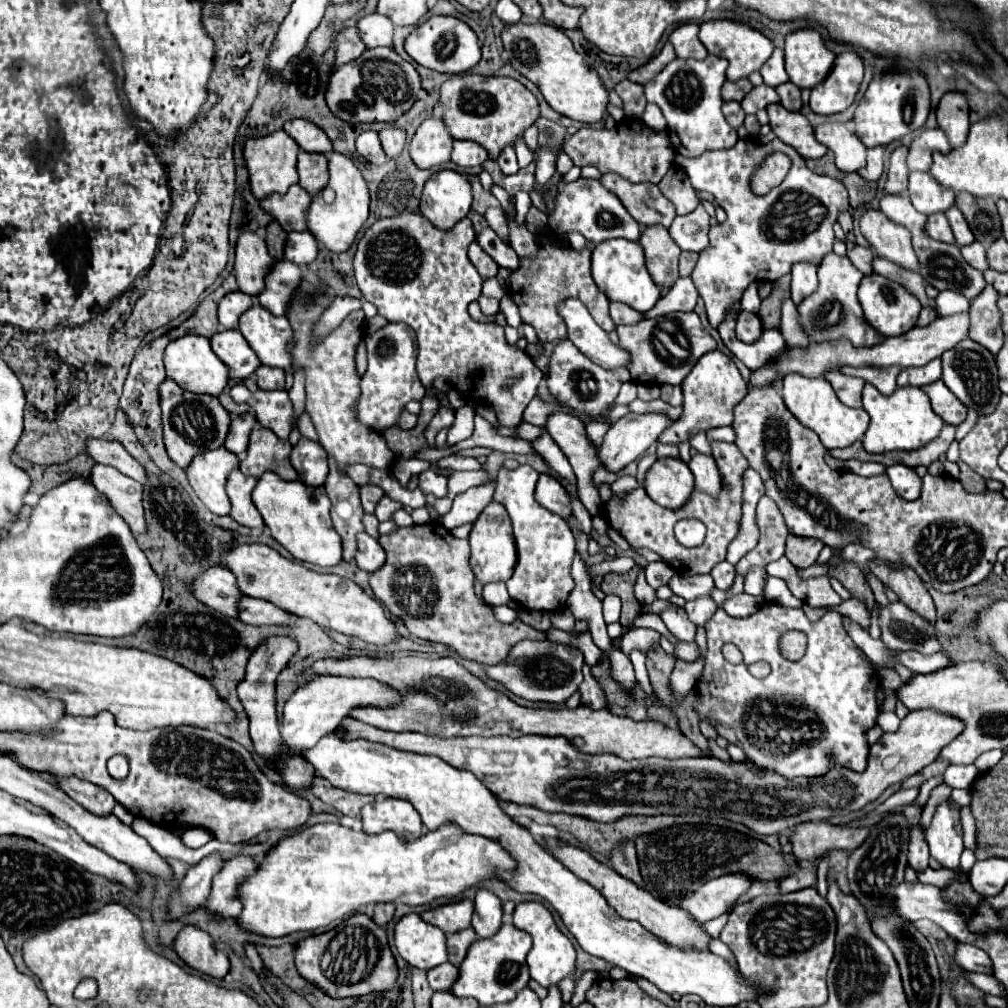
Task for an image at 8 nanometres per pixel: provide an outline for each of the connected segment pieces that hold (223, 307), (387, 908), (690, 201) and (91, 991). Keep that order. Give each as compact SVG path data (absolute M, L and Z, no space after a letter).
M234 291L228 293L224 297L224 301L220 301L218 305L218 319L226 329L238 329L238 319L244 311L248 311L252 307L252 297L242 293L242 291Z
M378 903L376 905L376 909L374 909L374 921L378 923L378 925L386 925L390 919L394 917L394 903Z
M672 165L668 169L668 173L658 183L658 189L674 203L678 215L686 215L694 211L700 203L694 187L688 183L688 175L678 165Z
M92 979L82 981L74 991L74 997L78 997L78 999L90 999L94 995L96 995L96 981L92 981Z

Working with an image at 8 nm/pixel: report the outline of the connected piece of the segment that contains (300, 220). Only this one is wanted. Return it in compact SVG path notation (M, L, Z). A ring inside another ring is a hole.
M292 185L288 193L278 195L274 193L272 197L266 197L260 201L262 209L286 229L286 231L304 231L306 229L306 211L312 203L312 195L308 195L306 189L300 185Z

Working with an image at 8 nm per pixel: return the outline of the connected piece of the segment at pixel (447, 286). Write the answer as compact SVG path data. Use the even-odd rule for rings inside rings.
M400 213L396 217L380 219L358 241L354 257L354 273L358 287L366 301L378 307L378 315L386 321L404 321L416 333L418 343L418 377L424 387L432 387L436 377L444 377L464 399L472 399L478 405L488 405L496 411L496 419L502 427L516 427L530 399L534 397L544 373L534 365L530 355L518 345L510 345L504 335L504 327L496 321L480 323L468 313L468 303L478 299L482 289L482 277L468 259L468 245L476 239L472 221L464 217L452 229L434 227L422 213ZM508 381L514 381L508 385Z

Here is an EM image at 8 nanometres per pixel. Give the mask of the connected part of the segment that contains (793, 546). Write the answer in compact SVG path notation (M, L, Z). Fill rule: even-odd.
M788 535L786 539L786 557L794 567L808 567L818 559L820 549L824 543L814 537L798 537L798 535Z

